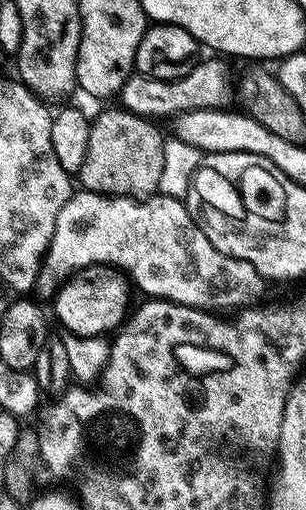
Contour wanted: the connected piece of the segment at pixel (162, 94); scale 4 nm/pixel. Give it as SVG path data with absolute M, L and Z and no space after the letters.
M213 59L217 61L198 60L197 65L188 73L174 81L150 81L149 78L140 75L134 75L127 79L127 83L122 87L119 94L119 101L124 108L131 113L140 113L142 117L150 119L158 119L164 113L168 115L176 115L178 113L186 113L192 109L225 109L235 99L235 77L229 74L229 69L224 65L226 62L221 59Z

